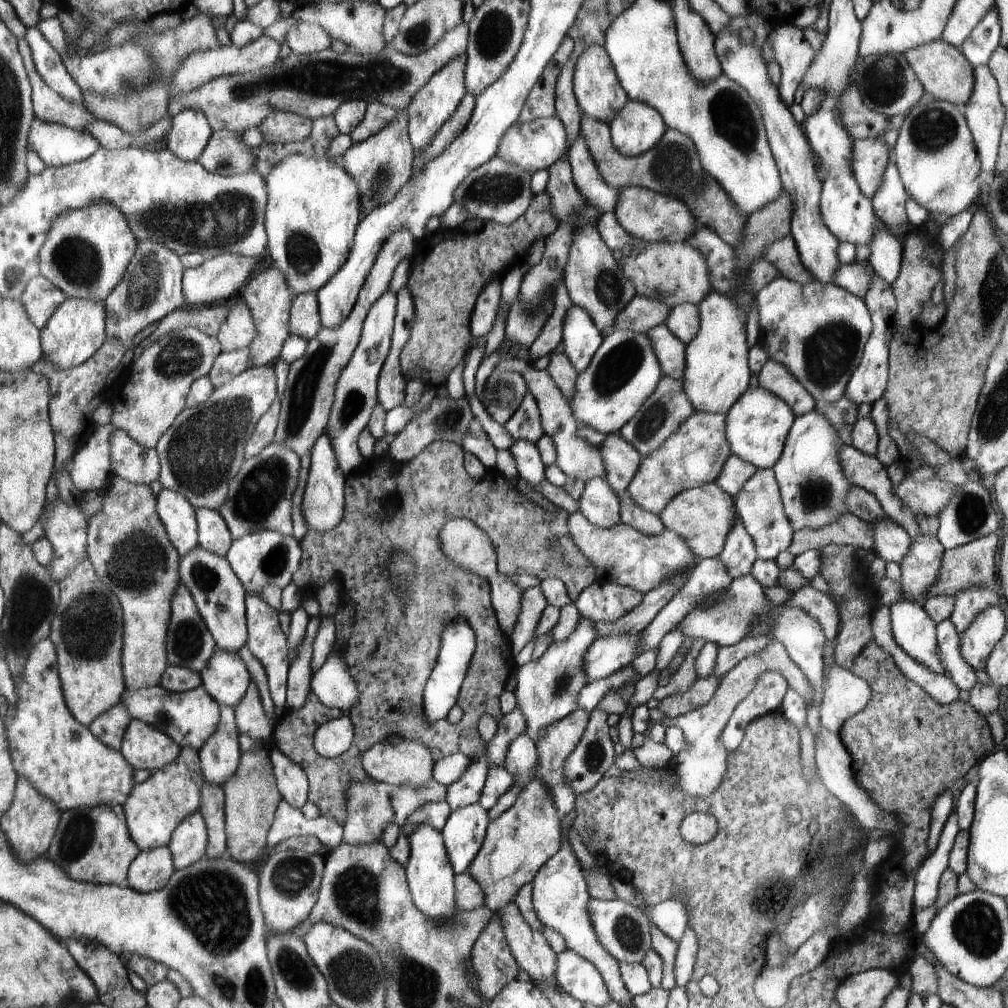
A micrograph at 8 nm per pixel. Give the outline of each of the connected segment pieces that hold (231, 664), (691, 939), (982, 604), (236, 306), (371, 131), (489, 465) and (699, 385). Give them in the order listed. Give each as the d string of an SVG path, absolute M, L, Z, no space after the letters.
M215 649L208 664L200 670L202 688L219 705L236 708L244 698L251 676L239 654Z
M690 920L687 924L688 926L678 943L678 952L676 952L676 960L674 960L674 978L676 978L677 986L682 988L685 988L690 980L698 952L698 938L690 926Z
M970 586L954 597L954 608L949 619L954 624L961 641L966 628L974 622L976 614L980 614L990 606L998 606L1000 597L1000 593L980 586Z
M242 300L228 304L228 316L218 330L217 339L221 344L222 352L232 352L250 347L256 338L256 326L252 320L250 309Z
M380 102L367 103L367 111L362 122L352 130L350 138L353 144L365 141L367 138L386 128L388 124L394 122L396 109L391 106L380 104Z
M474 418L469 426L466 436L462 438L463 450L473 454L488 471L495 470L497 450L492 446L483 424Z
M712 291L698 302L700 326L694 340L686 344L686 368L682 378L684 392L697 412L727 414L731 406L748 390L751 372L747 363L749 351L746 342L747 315L728 296Z

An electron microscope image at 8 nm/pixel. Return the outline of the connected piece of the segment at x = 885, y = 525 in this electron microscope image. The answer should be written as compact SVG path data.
M892 520L872 521L870 526L874 526L874 550L876 556L886 560L886 562L896 562L900 564L908 550L910 550L911 538L904 528L898 526Z

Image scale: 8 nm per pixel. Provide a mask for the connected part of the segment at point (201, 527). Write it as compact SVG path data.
M204 507L195 509L195 515L198 544L204 550L225 558L233 538L222 515L217 510Z

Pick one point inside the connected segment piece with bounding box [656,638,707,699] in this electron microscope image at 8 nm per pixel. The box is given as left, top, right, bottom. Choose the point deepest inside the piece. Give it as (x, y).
(682, 681)

